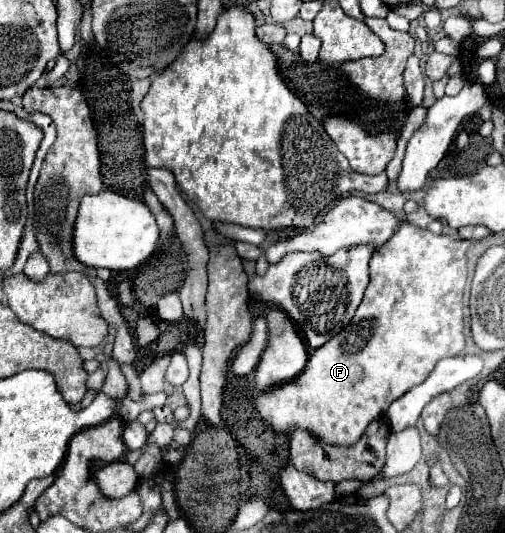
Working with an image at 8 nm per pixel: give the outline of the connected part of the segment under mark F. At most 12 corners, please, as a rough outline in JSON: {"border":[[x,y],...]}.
{"border":[[413,223],[351,323],[257,397],[353,445],[465,347],[469,241]]}

